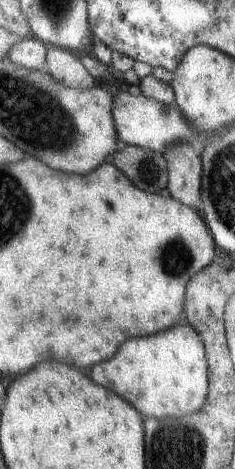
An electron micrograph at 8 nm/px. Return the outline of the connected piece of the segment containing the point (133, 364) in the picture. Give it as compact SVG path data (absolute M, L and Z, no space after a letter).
M185 319L158 335L130 339L112 361L96 365L94 379L138 405L143 416L164 419L202 412L210 395L210 358L202 334Z

